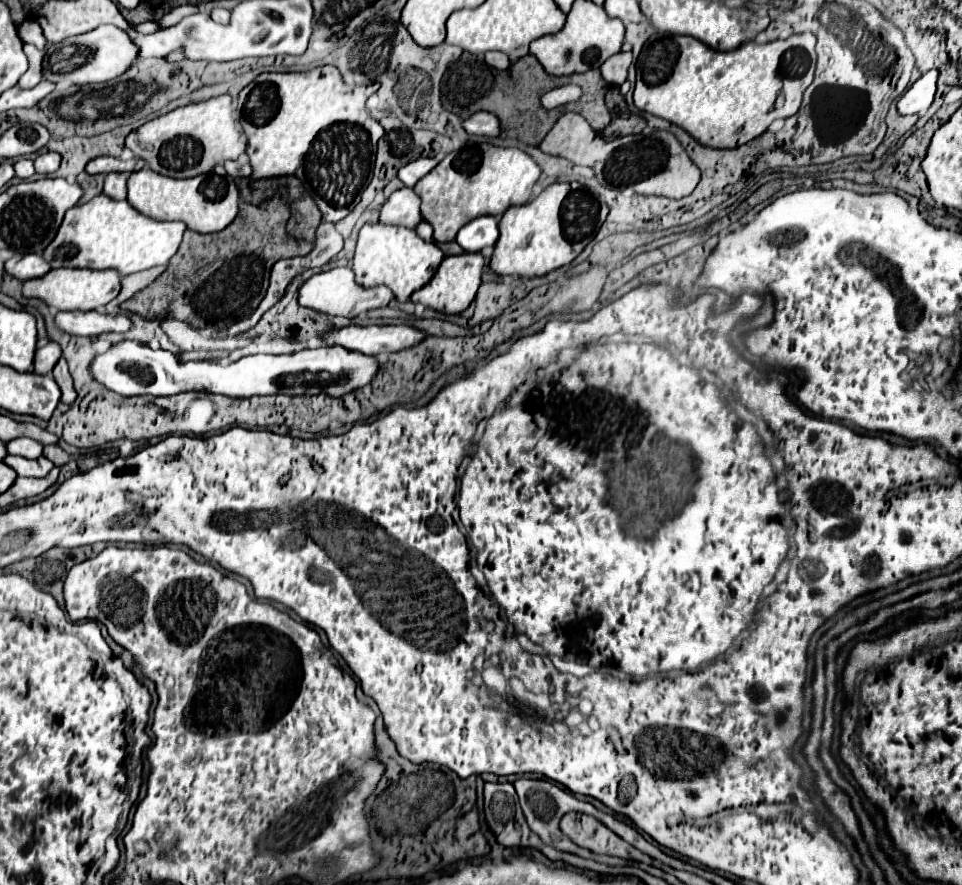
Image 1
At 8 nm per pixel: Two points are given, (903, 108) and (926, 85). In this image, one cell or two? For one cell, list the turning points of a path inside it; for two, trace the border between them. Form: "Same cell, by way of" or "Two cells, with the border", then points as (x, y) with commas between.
Same cell, by way of (913, 95)

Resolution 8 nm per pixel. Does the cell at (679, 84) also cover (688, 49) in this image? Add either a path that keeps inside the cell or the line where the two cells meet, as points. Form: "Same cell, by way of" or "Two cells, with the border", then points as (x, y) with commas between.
Same cell, by way of (682, 69)

